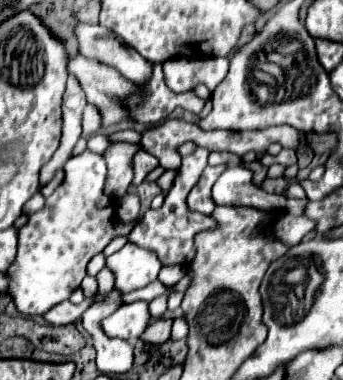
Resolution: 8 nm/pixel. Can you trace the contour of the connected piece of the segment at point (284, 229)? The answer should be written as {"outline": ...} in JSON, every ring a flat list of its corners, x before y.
{"outline":[[282,214,280,220,276,220,274,224,274,234,282,240,288,242,290,246,298,244,302,240,302,236,306,232,314,230,314,222,308,216,290,216,290,214]]}

